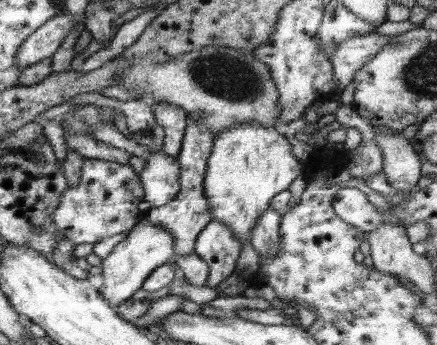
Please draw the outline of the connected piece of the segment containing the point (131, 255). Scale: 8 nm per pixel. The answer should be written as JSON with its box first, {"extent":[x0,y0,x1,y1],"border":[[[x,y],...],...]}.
{"extent":[99,218,174,308],"border":[[[148,218],[138,220],[133,228],[128,231],[128,236],[119,242],[110,254],[101,262],[102,286],[99,293],[110,303],[110,306],[118,308],[124,301],[132,298],[132,295],[142,289],[146,278],[152,271],[166,264],[170,257],[174,256],[174,238],[168,234],[168,230],[154,226],[148,222]]]}

